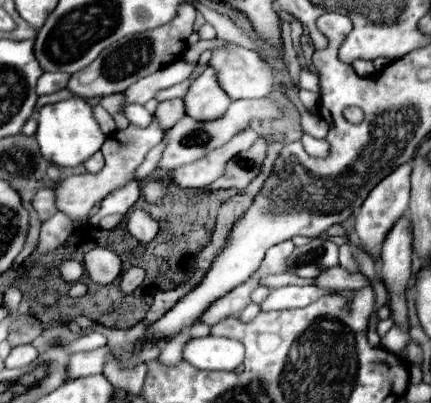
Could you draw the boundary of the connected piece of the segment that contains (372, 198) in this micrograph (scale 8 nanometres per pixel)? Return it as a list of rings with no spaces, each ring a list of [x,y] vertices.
[[[404,163],[396,171],[392,171],[388,177],[384,177],[366,197],[366,201],[360,207],[360,215],[356,217],[356,233],[360,239],[362,249],[374,257],[374,261],[380,259],[380,245],[384,243],[384,237],[388,235],[388,229],[408,211],[408,199],[410,199],[410,173],[412,165]]]

